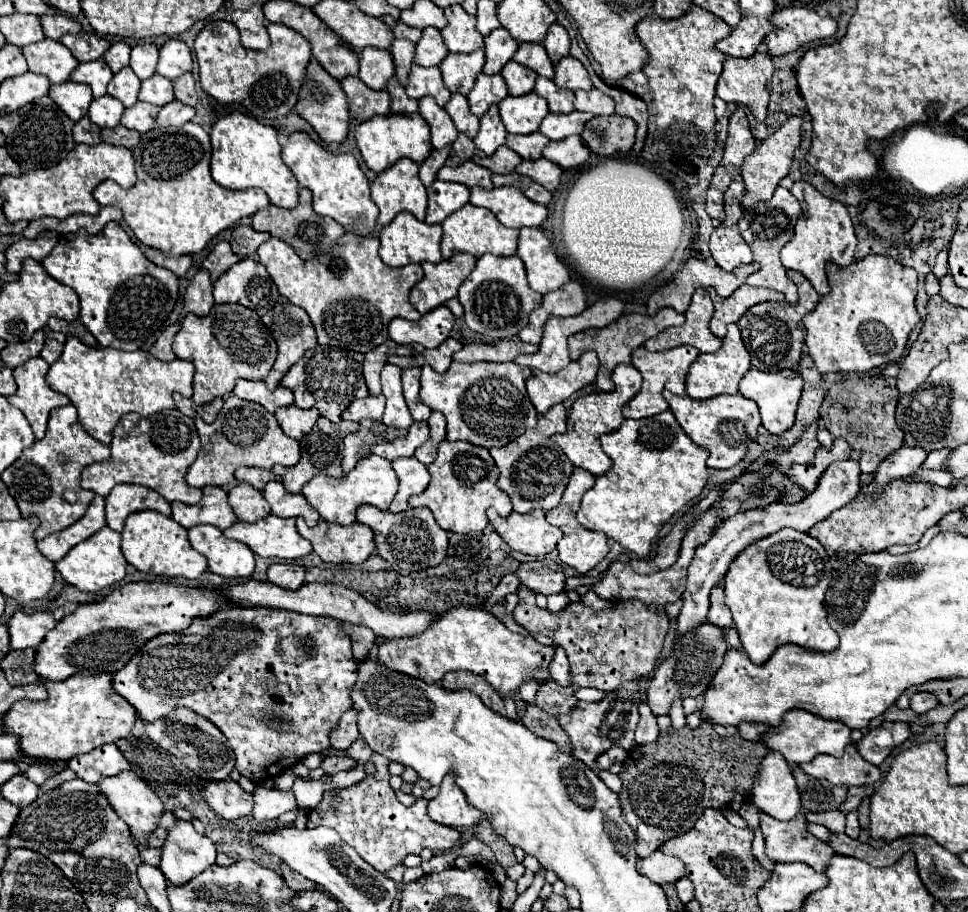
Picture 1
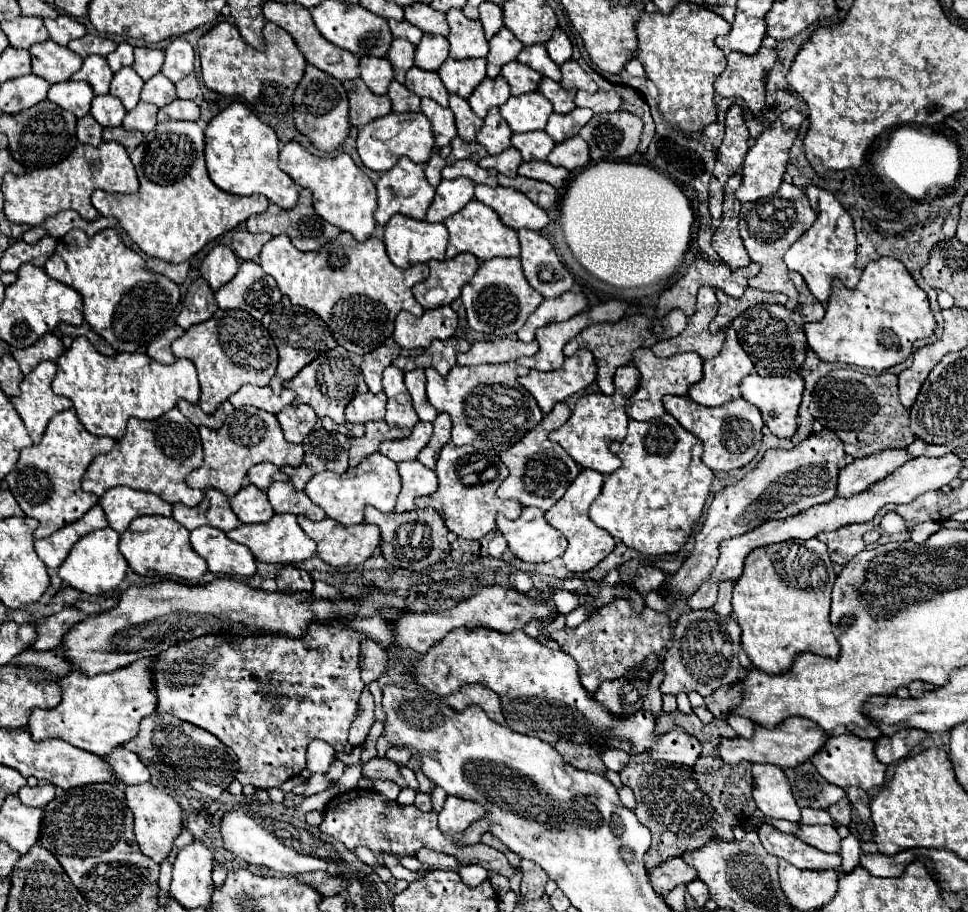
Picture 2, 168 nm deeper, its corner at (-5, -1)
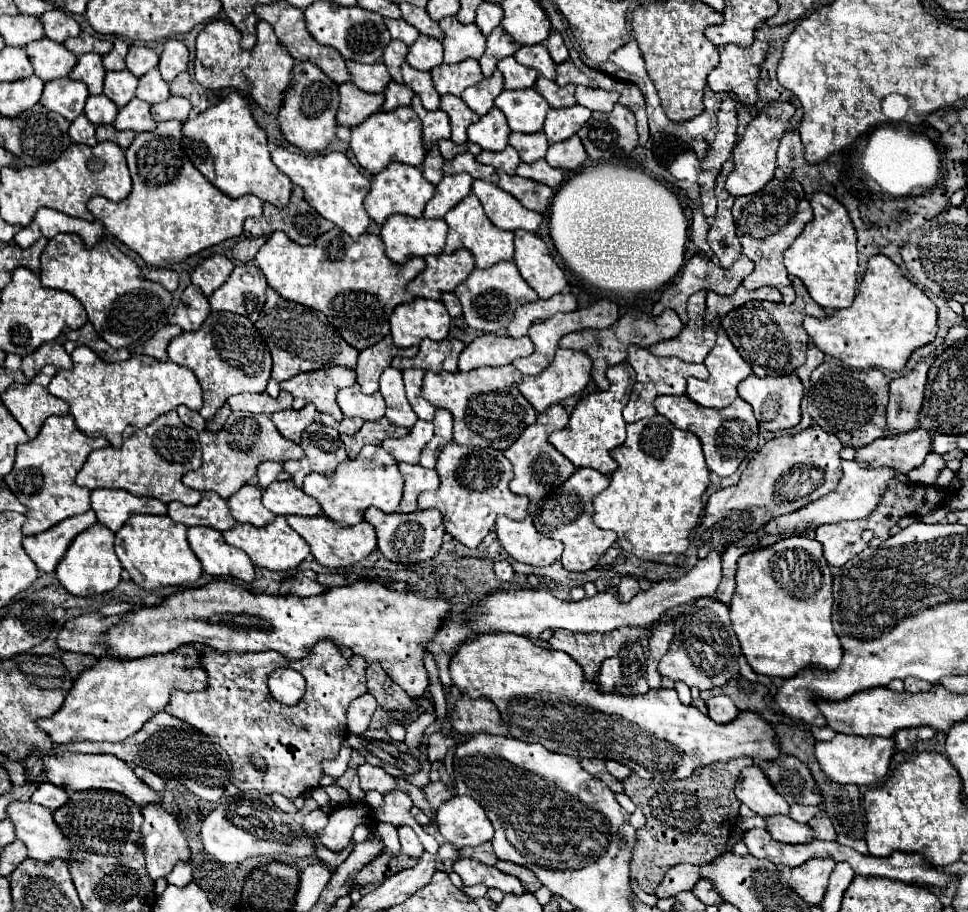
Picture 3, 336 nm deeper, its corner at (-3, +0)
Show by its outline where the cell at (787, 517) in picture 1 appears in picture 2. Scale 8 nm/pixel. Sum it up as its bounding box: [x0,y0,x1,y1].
[835,449,911,497]

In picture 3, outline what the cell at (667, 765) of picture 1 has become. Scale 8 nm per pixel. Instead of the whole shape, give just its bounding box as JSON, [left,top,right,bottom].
[623,760,749,894]

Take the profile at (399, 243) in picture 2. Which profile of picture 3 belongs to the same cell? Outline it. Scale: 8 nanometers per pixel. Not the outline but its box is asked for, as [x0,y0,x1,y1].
[381,214,447,264]

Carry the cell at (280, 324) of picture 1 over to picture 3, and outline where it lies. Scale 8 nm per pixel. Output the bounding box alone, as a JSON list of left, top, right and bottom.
[255,288,357,398]

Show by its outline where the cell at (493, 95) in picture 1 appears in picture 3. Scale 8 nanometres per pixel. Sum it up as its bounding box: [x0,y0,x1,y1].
[461,70,503,116]

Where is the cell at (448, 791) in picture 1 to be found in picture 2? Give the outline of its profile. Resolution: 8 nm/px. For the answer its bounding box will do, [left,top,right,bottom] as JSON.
[439,795,483,835]

